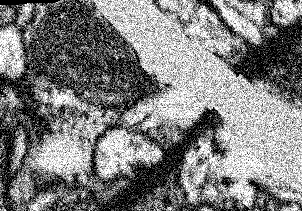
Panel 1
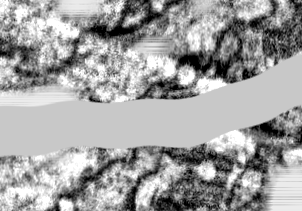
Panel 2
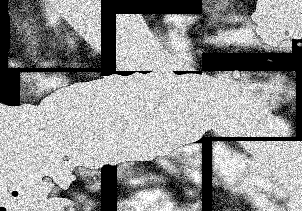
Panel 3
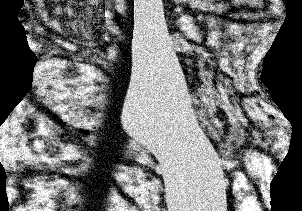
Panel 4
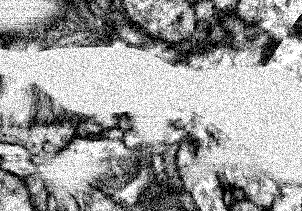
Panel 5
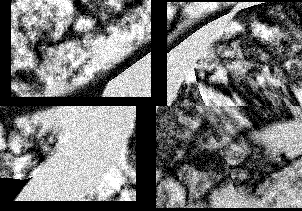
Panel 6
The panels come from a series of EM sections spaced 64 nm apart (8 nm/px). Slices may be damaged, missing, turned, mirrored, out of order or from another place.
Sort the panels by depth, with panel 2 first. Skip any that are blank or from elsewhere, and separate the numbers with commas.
2, 6, 3, 5, 4, 1

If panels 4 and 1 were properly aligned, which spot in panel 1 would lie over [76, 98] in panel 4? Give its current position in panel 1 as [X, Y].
[203, 20]

